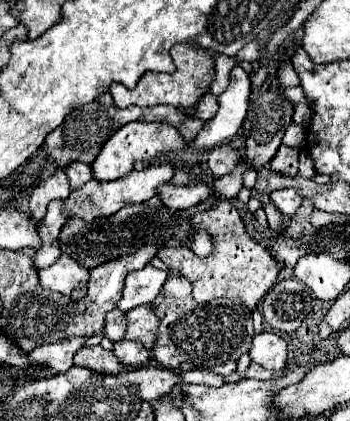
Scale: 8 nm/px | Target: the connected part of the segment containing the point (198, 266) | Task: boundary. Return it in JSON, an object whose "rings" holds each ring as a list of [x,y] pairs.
{"rings":[[[219,201],[211,209],[195,213],[193,225],[205,229],[213,237],[213,253],[209,257],[197,257],[185,247],[165,247],[157,251],[157,257],[169,267],[173,275],[183,275],[193,285],[193,297],[199,303],[209,303],[219,297],[239,297],[245,307],[255,309],[265,293],[275,285],[281,265],[269,255],[267,249],[259,247],[245,231],[239,211],[231,201]]]}

